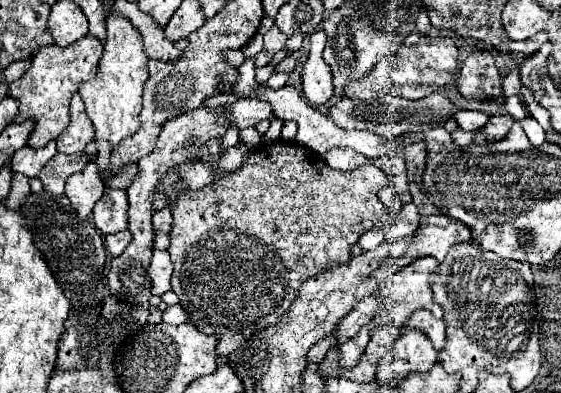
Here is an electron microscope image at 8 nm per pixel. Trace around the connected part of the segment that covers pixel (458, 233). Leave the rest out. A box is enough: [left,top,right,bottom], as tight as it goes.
[396,215,472,267]

